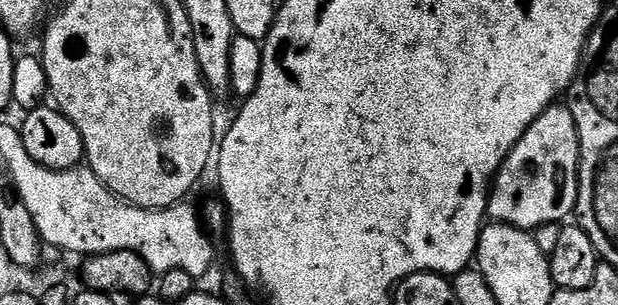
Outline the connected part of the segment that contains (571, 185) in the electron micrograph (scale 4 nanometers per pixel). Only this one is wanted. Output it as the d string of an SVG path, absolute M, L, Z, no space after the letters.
M555 103L542 112L536 120L528 127L528 131L520 139L520 143L516 143L516 147L506 157L506 162L498 171L498 176L492 182L490 190L490 200L488 202L488 217L491 222L499 225L511 225L517 229L525 229L533 231L539 229L541 225L557 225L565 222L566 217L575 212L578 203L578 128L576 127L576 119L572 119L572 111L565 104Z

